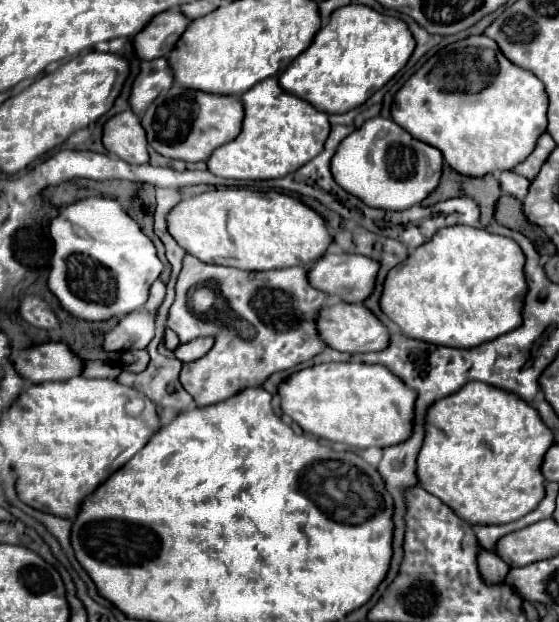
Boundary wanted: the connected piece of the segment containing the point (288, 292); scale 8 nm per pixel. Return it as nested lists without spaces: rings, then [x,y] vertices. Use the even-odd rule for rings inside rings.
[[[185,256],[183,270],[175,284],[175,302],[169,308],[167,324],[179,336],[181,344],[199,336],[213,336],[217,340],[209,354],[205,354],[201,360],[183,364],[179,376],[183,388],[193,396],[197,406],[211,406],[231,398],[243,388],[261,386],[267,376],[277,370],[287,370],[295,364],[311,360],[325,348],[325,342],[315,330],[315,316],[321,306],[325,306],[325,294],[307,282],[305,266],[275,272],[243,272],[237,268],[205,264],[195,256]],[[201,282],[217,284],[231,310],[255,326],[255,340],[245,342],[237,336],[217,336],[215,324],[203,322],[187,310],[187,290]]]

